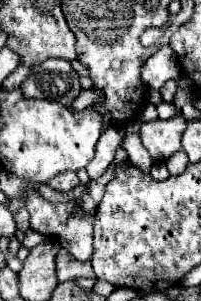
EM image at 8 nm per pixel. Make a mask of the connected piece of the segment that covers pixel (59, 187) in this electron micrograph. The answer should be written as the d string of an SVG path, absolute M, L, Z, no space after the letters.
M63 172L63 174L57 174L53 180L47 182L49 188L57 190L57 192L71 192L75 186L79 184L79 178L75 172Z

